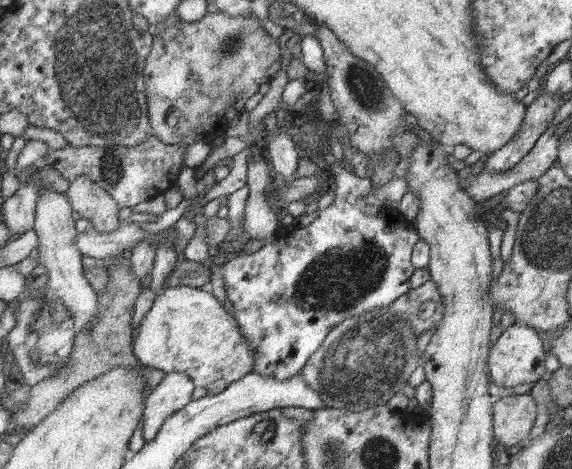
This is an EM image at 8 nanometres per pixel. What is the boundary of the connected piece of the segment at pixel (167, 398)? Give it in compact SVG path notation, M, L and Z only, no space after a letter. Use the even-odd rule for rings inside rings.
M181 372L167 374L146 398L143 408L143 438L145 443L157 437L161 424L177 410L192 402L193 380Z

